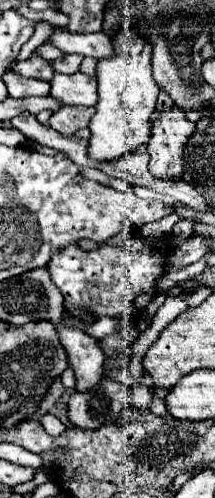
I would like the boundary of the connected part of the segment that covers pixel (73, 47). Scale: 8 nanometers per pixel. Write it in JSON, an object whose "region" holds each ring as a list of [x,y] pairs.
{"region":[[[56,27],[48,43],[58,47],[62,53],[80,53],[80,55],[90,55],[94,59],[104,59],[112,57],[112,39],[100,31],[100,33],[72,33],[64,27]]]}

